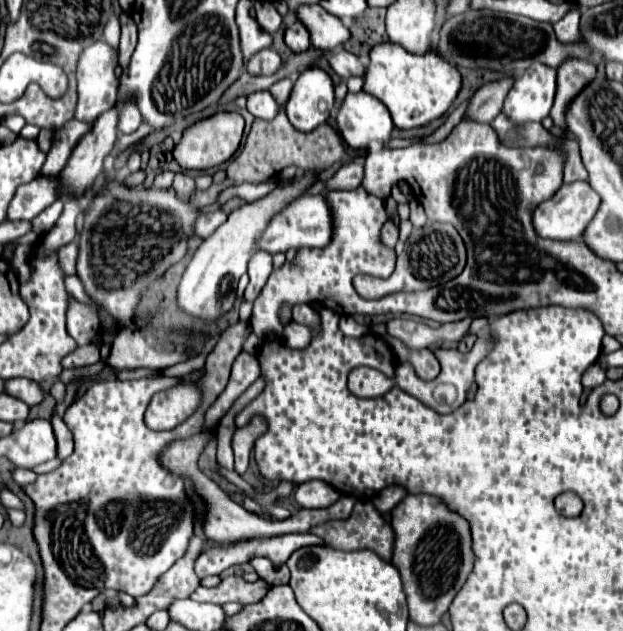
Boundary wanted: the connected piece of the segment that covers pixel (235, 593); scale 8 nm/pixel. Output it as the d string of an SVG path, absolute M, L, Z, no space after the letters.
M228 576L224 578L218 586L206 590L206 588L196 588L192 592L192 600L196 602L214 602L214 604L224 604L224 602L238 602L248 605L260 602L260 598L268 592L268 584L264 580L258 580L254 584L246 582L242 576Z

